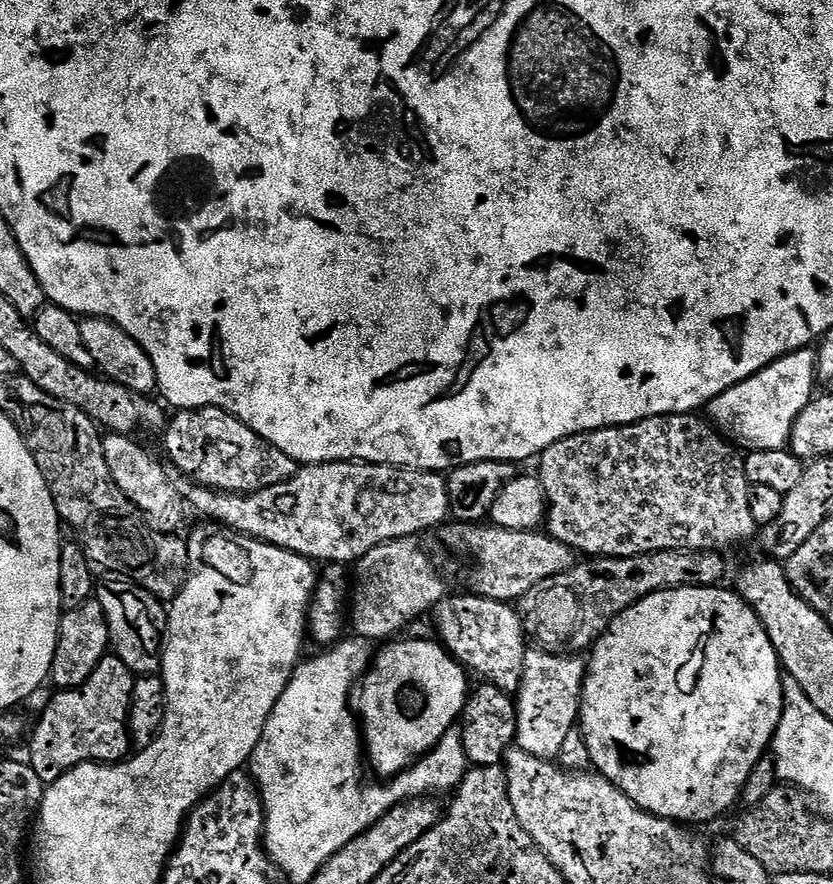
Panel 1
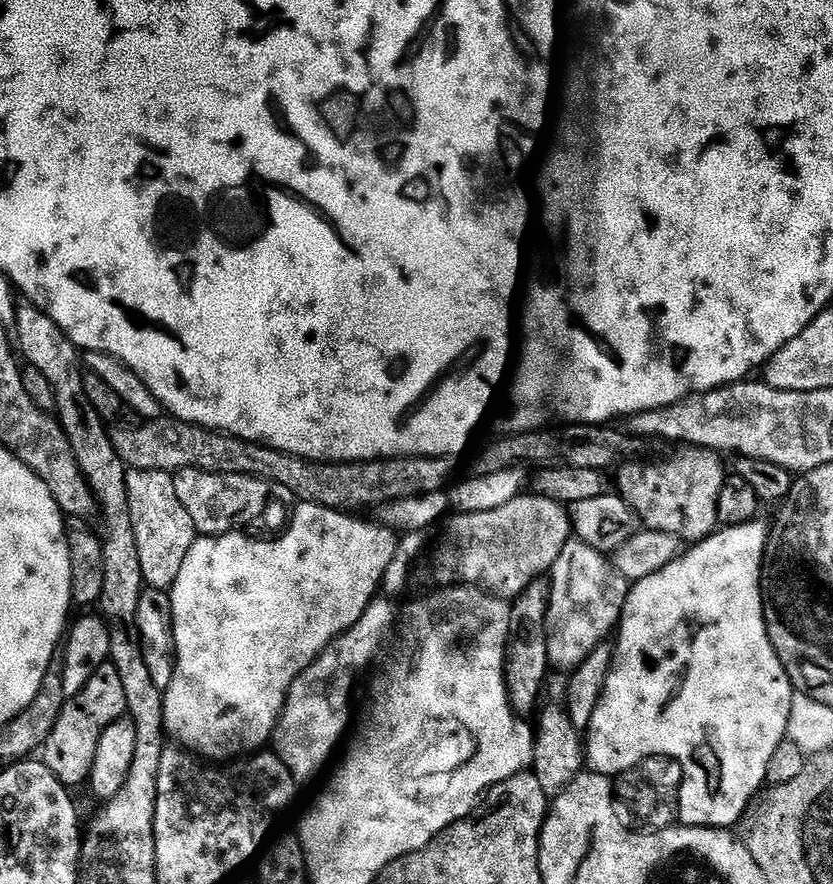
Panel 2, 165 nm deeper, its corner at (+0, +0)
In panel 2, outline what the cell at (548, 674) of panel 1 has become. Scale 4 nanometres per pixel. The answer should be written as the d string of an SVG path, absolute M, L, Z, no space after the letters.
M577 538L569 539L568 544L562 546L562 554L558 554L550 571L549 606L545 618L546 650L553 669L575 670L598 645L605 643L617 631L629 587L628 579L612 565L605 553Z

